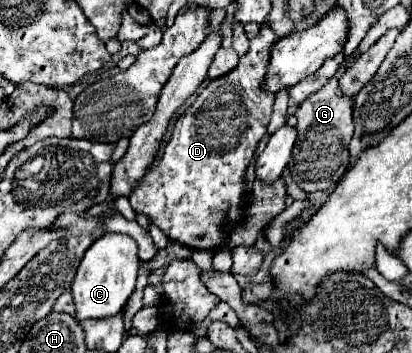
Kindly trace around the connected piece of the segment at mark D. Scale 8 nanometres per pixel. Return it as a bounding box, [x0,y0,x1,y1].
[129,24,275,252]

